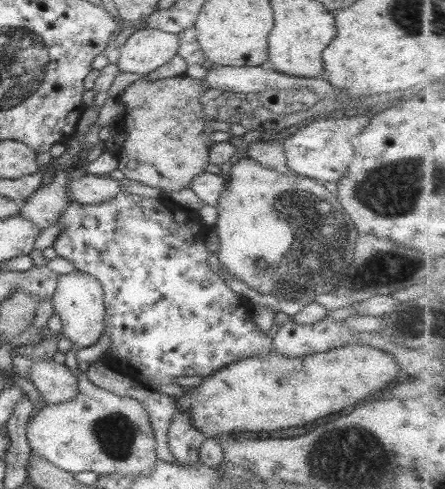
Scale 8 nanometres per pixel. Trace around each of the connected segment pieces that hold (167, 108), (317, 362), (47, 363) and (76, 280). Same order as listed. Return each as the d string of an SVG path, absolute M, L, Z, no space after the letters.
M180 75L154 83L139 80L120 93L118 98L122 100L125 114L119 123L124 128L125 140L115 151L119 162L118 170L124 173L125 178L137 180L152 188L177 191L188 188L196 176L206 173L206 166L210 164L209 150L212 146L209 134L214 132L206 125L206 122L212 120L202 111L200 103L202 94L207 90L210 89L202 85L202 80Z
M344 345L338 348L300 358L282 356L273 350L262 352L253 357L231 362L213 374L204 377L198 387L192 387L189 393L176 397L176 409L191 414L191 423L204 433L206 438L228 435L231 432L272 432L278 428L294 428L306 422L324 418L332 412L344 410L346 406L358 404L358 398L364 400L372 396L370 392L384 390L386 386L394 386L394 378L398 378L399 364L396 364L390 352L382 352L370 345Z
M33 357L31 364L29 379L48 405L75 398L78 392L77 377L70 373L66 365L55 362L53 358L44 360L42 357Z
M72 271L70 274L59 275L57 287L52 298L52 308L62 320L63 338L75 349L92 346L98 342L105 327L104 293L101 282L91 274Z

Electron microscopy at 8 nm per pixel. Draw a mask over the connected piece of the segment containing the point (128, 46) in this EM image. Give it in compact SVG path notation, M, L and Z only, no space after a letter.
M141 29L121 47L117 66L121 73L149 74L177 56L178 34L155 29Z

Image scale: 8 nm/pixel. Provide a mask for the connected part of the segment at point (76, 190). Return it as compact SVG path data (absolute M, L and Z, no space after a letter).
M86 175L67 182L70 202L95 205L113 199L120 191L120 183L110 176Z

